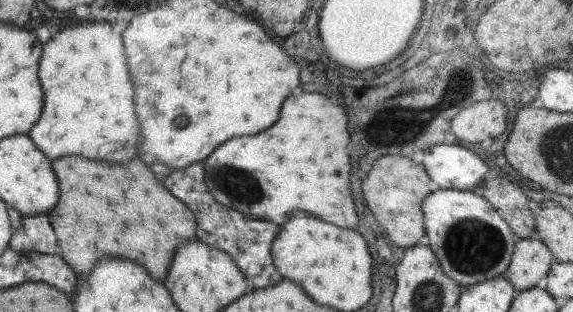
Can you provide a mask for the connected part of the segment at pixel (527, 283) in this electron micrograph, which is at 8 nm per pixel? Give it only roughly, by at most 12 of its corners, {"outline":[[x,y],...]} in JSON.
{"outline":[[542,241],[514,244],[502,276],[522,292],[546,277],[552,253]]}

